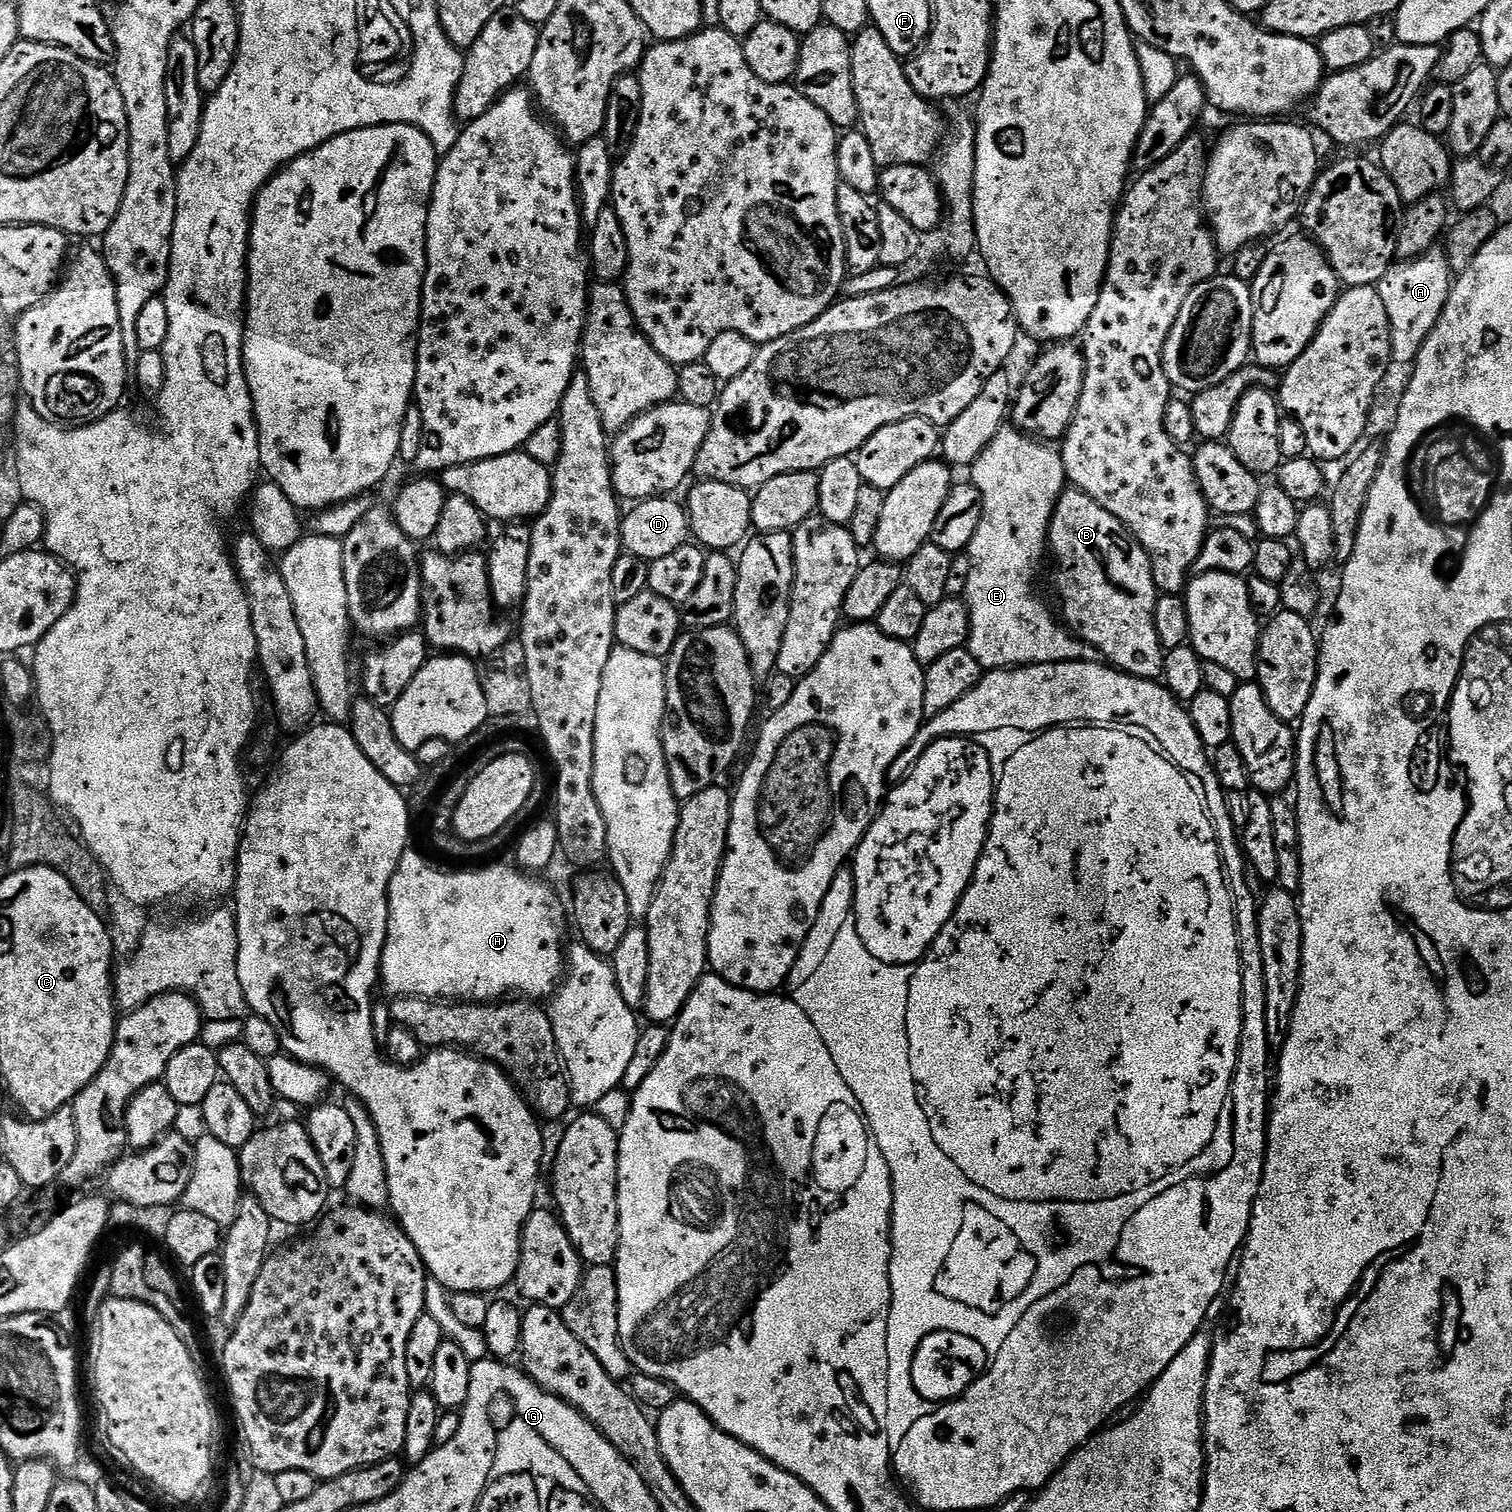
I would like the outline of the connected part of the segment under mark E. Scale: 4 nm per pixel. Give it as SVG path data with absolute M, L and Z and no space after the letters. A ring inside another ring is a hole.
M1004 426L980 457L971 465L971 483L982 494L982 522L974 530L974 538L966 550L970 558L970 578L964 596L970 614L970 638L967 647L986 670L1007 670L1029 664L1069 664L1070 662L1101 663L1100 651L1073 634L1036 597L1036 575L1049 551L1048 527L1056 504L1066 489L1064 463L1051 443L1041 442L1015 426Z

